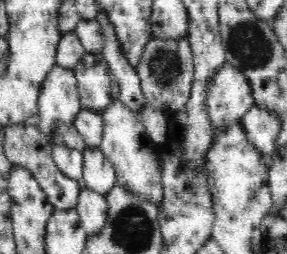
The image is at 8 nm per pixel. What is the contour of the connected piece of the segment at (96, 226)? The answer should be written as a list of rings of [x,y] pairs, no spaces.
[[[82,187],[76,211],[81,218],[81,226],[88,237],[98,235],[109,220],[108,202],[101,193],[91,192]]]

